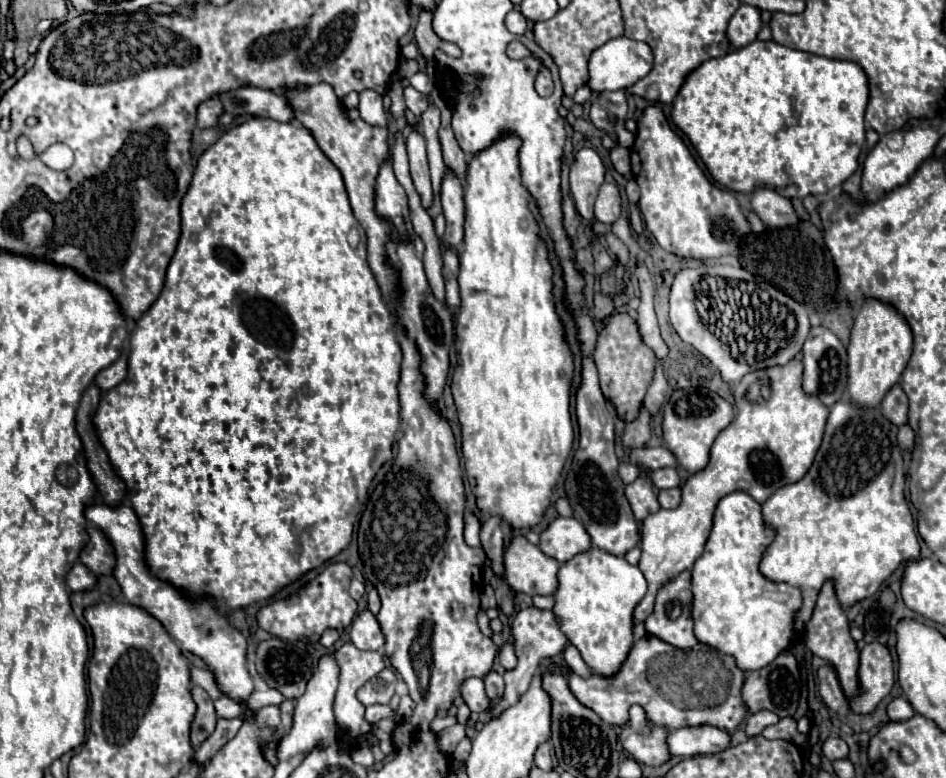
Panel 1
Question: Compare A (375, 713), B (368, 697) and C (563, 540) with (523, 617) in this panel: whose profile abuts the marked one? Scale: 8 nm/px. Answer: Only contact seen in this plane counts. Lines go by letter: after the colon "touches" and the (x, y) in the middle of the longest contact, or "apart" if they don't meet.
A: apart
B: apart
C: apart

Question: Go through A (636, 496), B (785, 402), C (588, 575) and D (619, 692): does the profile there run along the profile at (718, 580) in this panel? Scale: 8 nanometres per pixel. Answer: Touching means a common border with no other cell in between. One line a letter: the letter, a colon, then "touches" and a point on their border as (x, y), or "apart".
A: apart
B: touches (712, 522)
C: apart
D: touches (723, 654)

